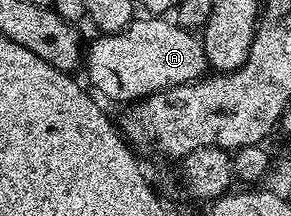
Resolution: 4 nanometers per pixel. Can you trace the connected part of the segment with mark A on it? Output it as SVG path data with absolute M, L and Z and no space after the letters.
M167 17L143 18L147 19L136 18L120 35L100 34L99 51L95 51L95 59L91 59L91 63L103 63L103 67L111 67L110 72L119 71L119 79L123 79L123 95L130 95L133 101L143 101L157 91L191 85L208 74L206 71L209 71L209 64L202 42L192 32Z

